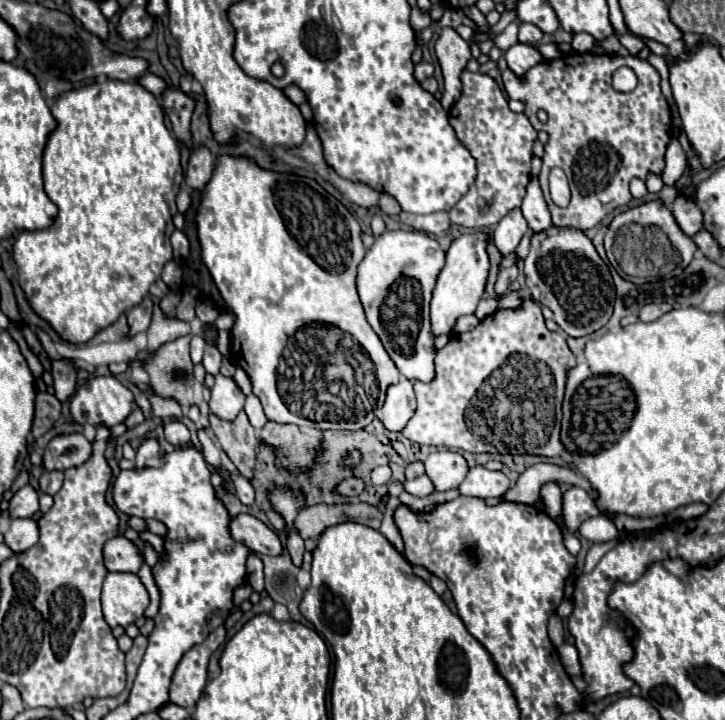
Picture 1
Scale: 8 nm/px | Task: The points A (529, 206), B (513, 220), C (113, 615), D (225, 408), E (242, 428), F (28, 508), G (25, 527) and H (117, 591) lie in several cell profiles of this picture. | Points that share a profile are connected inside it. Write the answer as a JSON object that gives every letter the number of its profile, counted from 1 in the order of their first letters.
{"A":1,"B":2,"C":3,"D":4,"E":5,"F":6,"G":7,"H":3}

